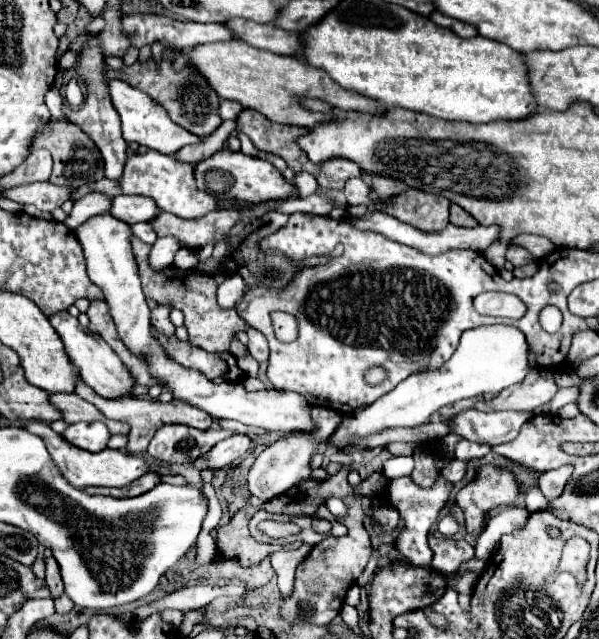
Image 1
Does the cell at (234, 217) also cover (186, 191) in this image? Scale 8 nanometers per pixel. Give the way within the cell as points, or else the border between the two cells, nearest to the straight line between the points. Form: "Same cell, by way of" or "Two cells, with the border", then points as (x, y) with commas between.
Two cells, with the border (160, 210), (172, 213), (181, 219), (193, 220), (202, 219), (205, 215), (221, 210), (223, 207)

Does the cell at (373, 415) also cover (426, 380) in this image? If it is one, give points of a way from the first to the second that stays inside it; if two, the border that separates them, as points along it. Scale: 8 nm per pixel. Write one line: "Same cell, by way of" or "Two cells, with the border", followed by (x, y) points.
Same cell, by way of (404, 399)

